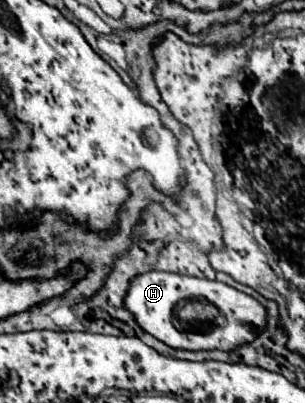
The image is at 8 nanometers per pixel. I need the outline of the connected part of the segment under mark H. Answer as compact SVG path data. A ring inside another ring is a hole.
M148 271L132 277L128 293L124 297L124 309L130 311L136 323L152 337L160 339L162 343L174 349L190 349L190 351L198 349L232 351L242 343L250 343L266 325L266 311L254 297L240 293L238 289L232 289L220 281L198 279L168 271ZM202 299L208 303L208 311L180 311L182 305L186 305L188 301L202 301ZM194 313L196 313L196 329L184 329L194 327L192 325Z

